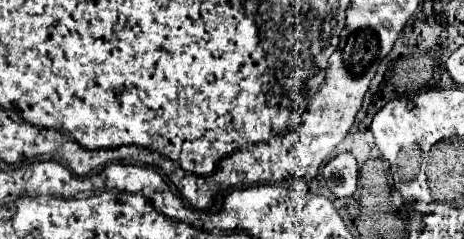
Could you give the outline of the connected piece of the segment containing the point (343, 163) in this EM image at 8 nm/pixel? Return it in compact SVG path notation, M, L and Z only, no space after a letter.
M350 152L338 154L336 158L332 158L324 170L324 180L330 188L332 194L336 194L338 198L350 198L356 192L356 182L358 182L358 168L356 168L356 160Z

